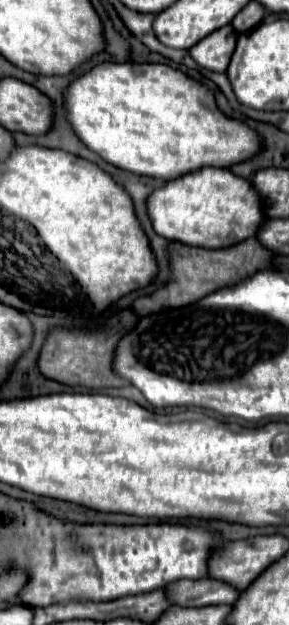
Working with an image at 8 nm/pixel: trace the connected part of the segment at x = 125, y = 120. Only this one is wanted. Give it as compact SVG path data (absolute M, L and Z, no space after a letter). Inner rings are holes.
M99 63L85 75L77 77L63 91L65 117L79 137L79 141L97 153L107 163L121 167L137 175L149 175L155 179L177 177L177 173L189 173L199 165L229 167L245 161L259 149L259 137L245 123L225 117L217 105L213 93L199 81L189 79L185 73L171 69L169 65L153 63Z

